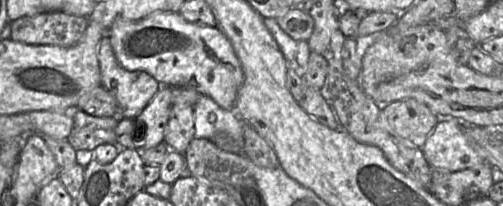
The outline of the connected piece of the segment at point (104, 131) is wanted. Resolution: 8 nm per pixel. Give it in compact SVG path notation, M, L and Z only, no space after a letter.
M75 109L72 117L72 130L66 140L75 150L93 151L101 144L115 144L119 117L96 117L80 109Z

